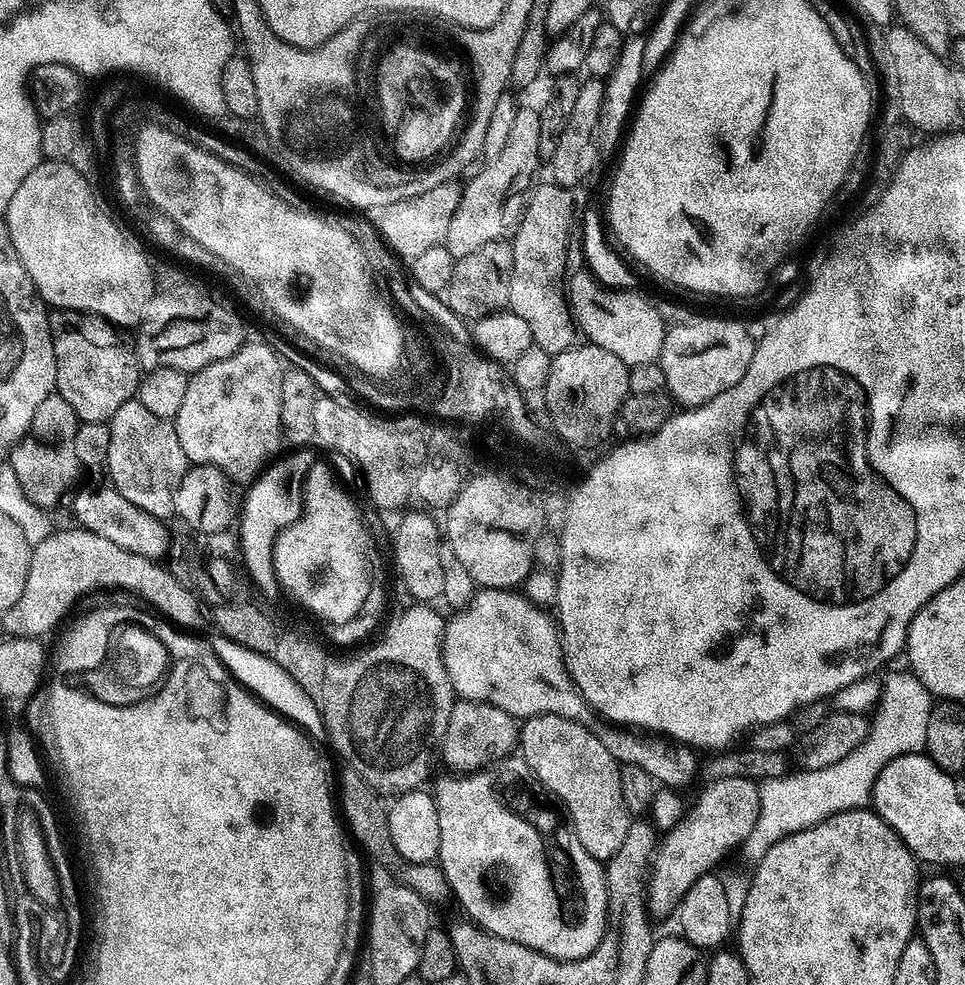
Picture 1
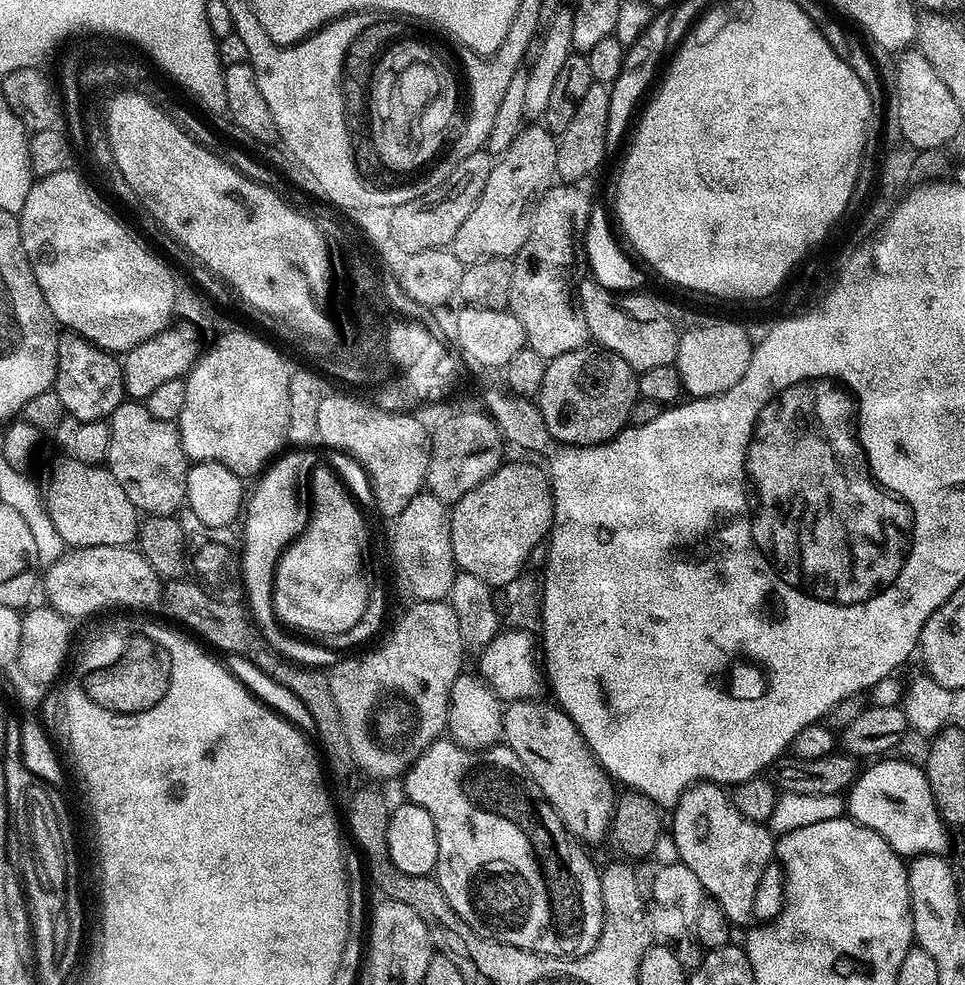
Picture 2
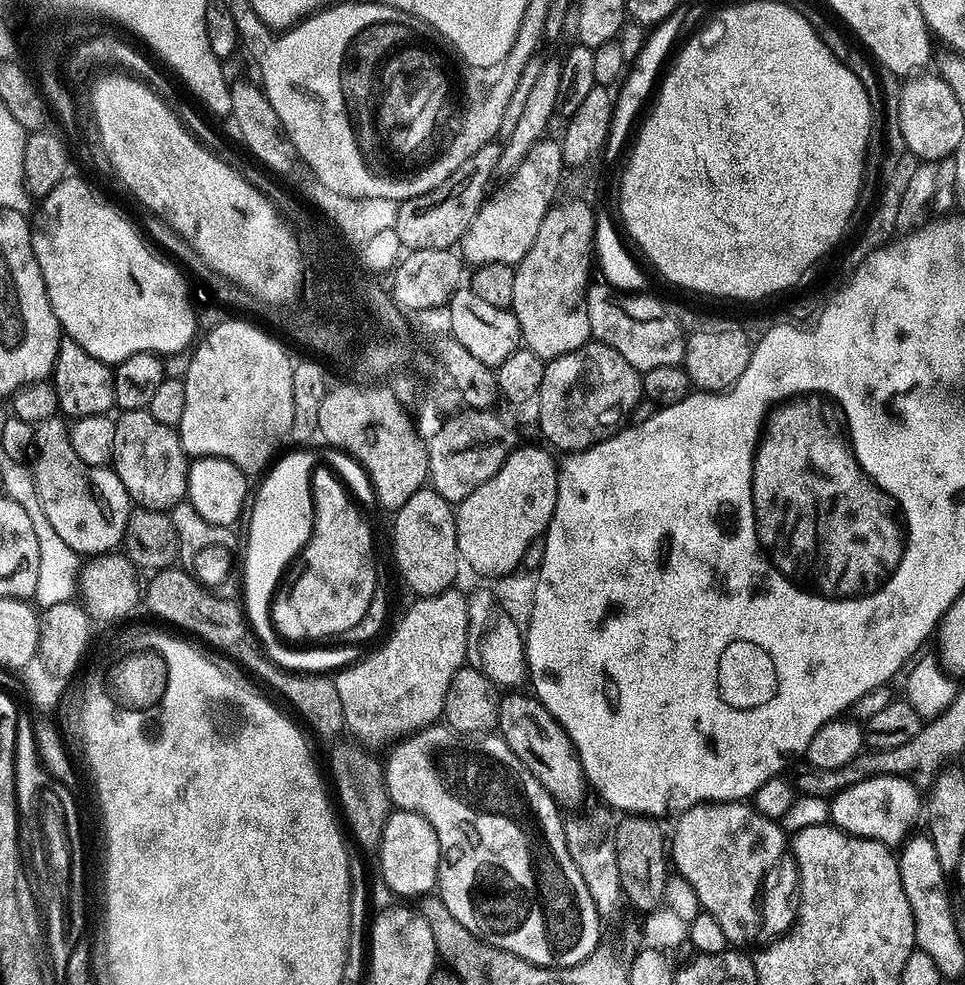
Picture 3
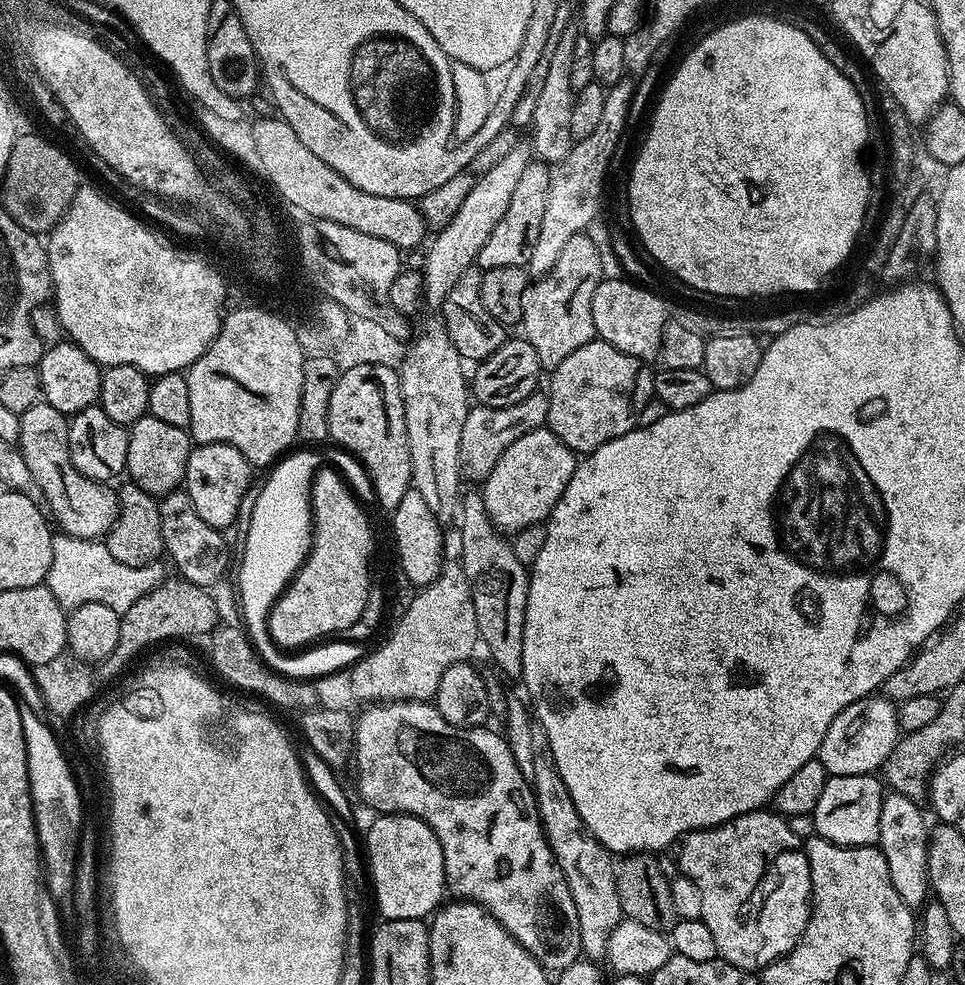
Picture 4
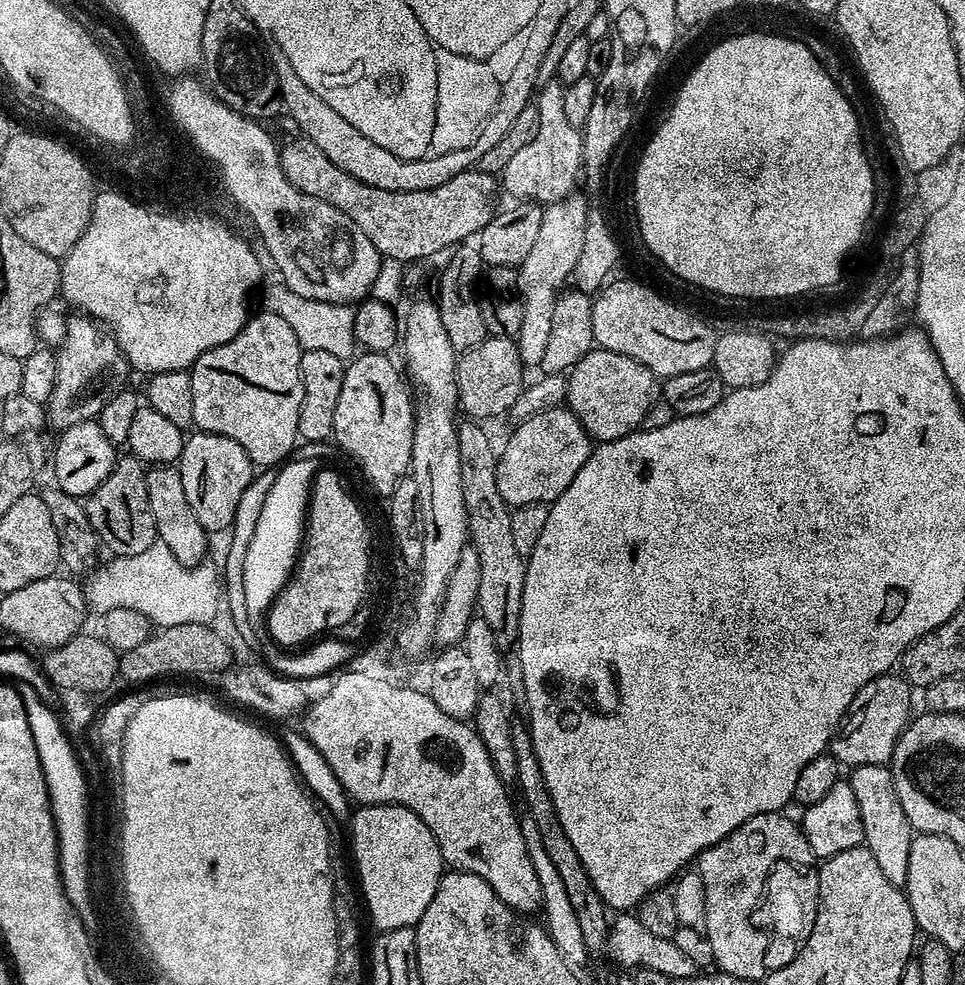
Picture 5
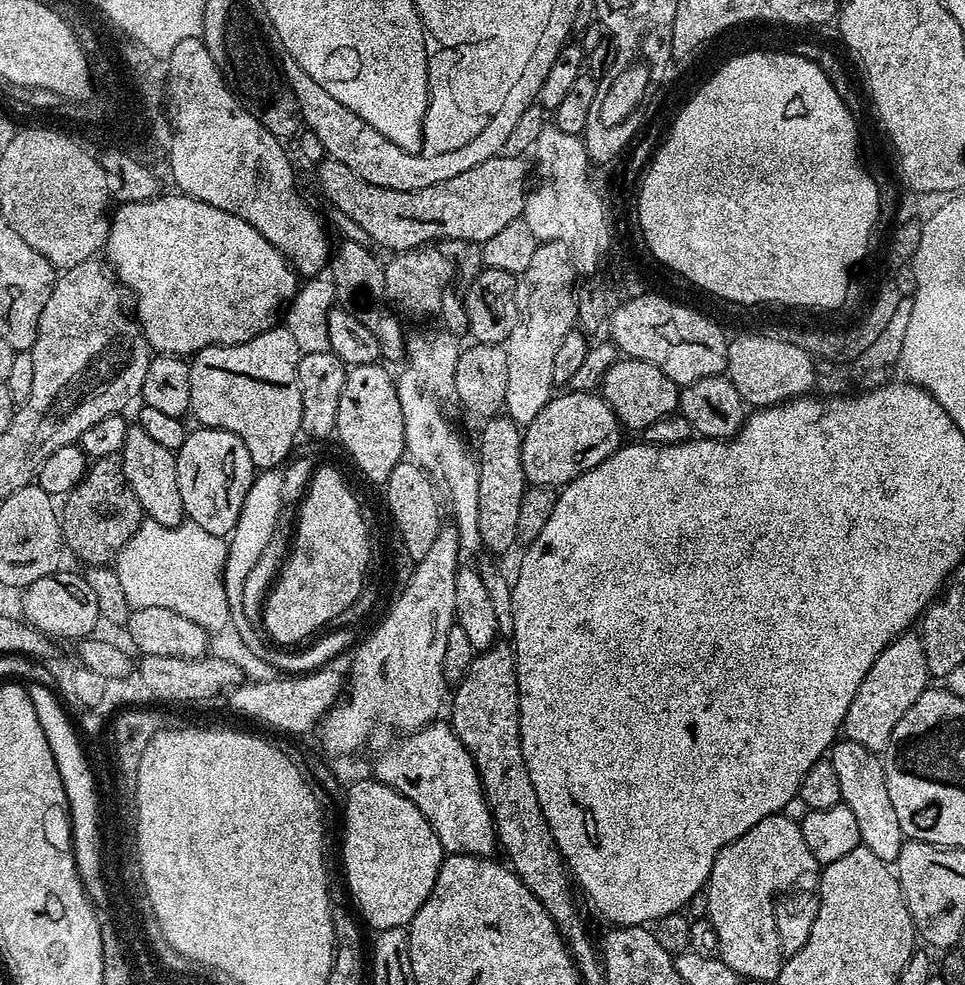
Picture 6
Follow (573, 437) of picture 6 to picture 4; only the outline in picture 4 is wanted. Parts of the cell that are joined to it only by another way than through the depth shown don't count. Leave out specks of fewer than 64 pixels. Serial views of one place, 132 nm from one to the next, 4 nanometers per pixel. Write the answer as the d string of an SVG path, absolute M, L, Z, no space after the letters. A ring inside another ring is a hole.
M548 427L522 434L498 458L494 470L482 482L482 493L489 518L504 534L521 532L531 524L544 524L554 510L566 482L574 474L578 463L577 453L568 449Z

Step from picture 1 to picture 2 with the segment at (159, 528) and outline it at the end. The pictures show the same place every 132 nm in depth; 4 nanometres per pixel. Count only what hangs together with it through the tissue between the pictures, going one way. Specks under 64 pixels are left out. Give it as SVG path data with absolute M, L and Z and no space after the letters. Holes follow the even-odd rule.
M67 458L61 461L48 480L48 488L46 484L46 503L50 522L62 534L65 545L72 548L131 545L138 536L138 513L114 474L104 466Z

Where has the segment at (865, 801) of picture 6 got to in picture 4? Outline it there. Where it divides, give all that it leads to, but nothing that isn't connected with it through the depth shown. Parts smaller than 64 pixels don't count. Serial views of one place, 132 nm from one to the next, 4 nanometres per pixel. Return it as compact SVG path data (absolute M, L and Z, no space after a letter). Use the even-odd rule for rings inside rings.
M889 791L880 801L880 817L878 818L878 834L880 853L886 858L886 870L890 870L890 882L894 882L894 890L898 890L898 898L906 902L906 906L913 910L923 909L930 896L928 883L928 834L930 831L929 821L924 821L920 813L921 805L909 796L903 796L897 792Z

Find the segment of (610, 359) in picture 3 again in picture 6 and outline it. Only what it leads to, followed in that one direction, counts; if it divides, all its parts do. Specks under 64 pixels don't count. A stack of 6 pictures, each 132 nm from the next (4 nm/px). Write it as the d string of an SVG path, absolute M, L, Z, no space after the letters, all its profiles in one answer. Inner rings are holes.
M617 358L614 366L610 366L610 370L606 370L602 395L625 429L642 430L646 426L650 426L650 422L658 422L658 418L671 416L679 409L680 389L681 385L666 378L666 374L662 374L662 370L658 370L658 366L650 366L650 362Z

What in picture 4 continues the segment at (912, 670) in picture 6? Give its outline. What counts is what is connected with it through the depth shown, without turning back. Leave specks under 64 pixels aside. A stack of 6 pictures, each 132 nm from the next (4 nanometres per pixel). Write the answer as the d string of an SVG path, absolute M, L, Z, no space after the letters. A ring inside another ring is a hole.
M883 694L863 696L830 722L830 730L826 730L822 738L818 759L829 776L870 776L883 769L901 735L897 705Z

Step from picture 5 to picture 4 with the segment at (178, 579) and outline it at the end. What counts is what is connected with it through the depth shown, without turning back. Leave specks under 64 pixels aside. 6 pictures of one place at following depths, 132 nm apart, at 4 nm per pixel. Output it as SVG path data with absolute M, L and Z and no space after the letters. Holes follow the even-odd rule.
M53 535L52 561L48 571L46 586L58 598L66 610L82 606L86 602L102 602L115 612L123 614L134 606L140 598L150 594L165 579L166 573L159 563L146 566L126 566L110 554L107 543L95 540L78 540L74 536Z

